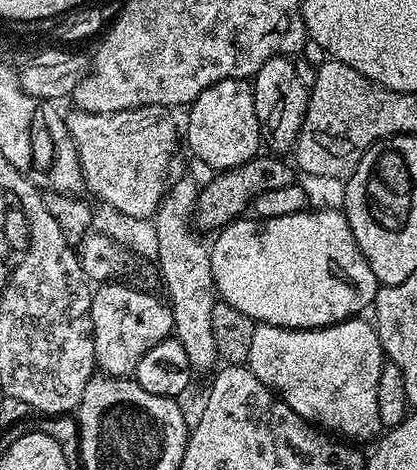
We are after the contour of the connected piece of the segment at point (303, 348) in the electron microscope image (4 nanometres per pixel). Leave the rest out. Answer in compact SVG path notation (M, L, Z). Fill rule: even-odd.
M354 316L336 322L334 326L315 330L287 330L283 326L254 325L247 363L251 373L281 401L286 402L300 418L316 424L330 435L356 440L358 443L368 438L376 439L382 433L383 427L379 420L379 372L387 361L372 321L361 320Z

